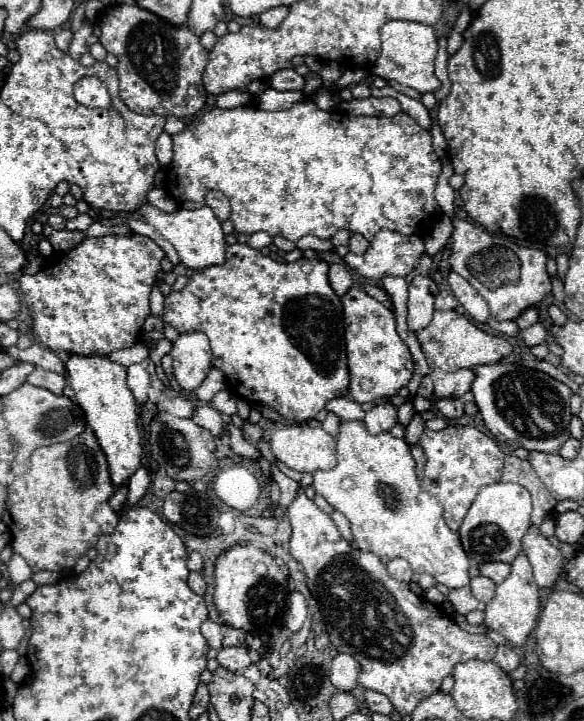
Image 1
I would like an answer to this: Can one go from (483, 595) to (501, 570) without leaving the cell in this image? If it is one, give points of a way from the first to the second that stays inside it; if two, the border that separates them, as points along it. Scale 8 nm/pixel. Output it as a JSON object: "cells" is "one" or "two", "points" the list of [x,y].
{"cells":"two","points":[[479,574],[484,575],[485,577],[489,577],[489,579],[492,579],[496,584]]}

